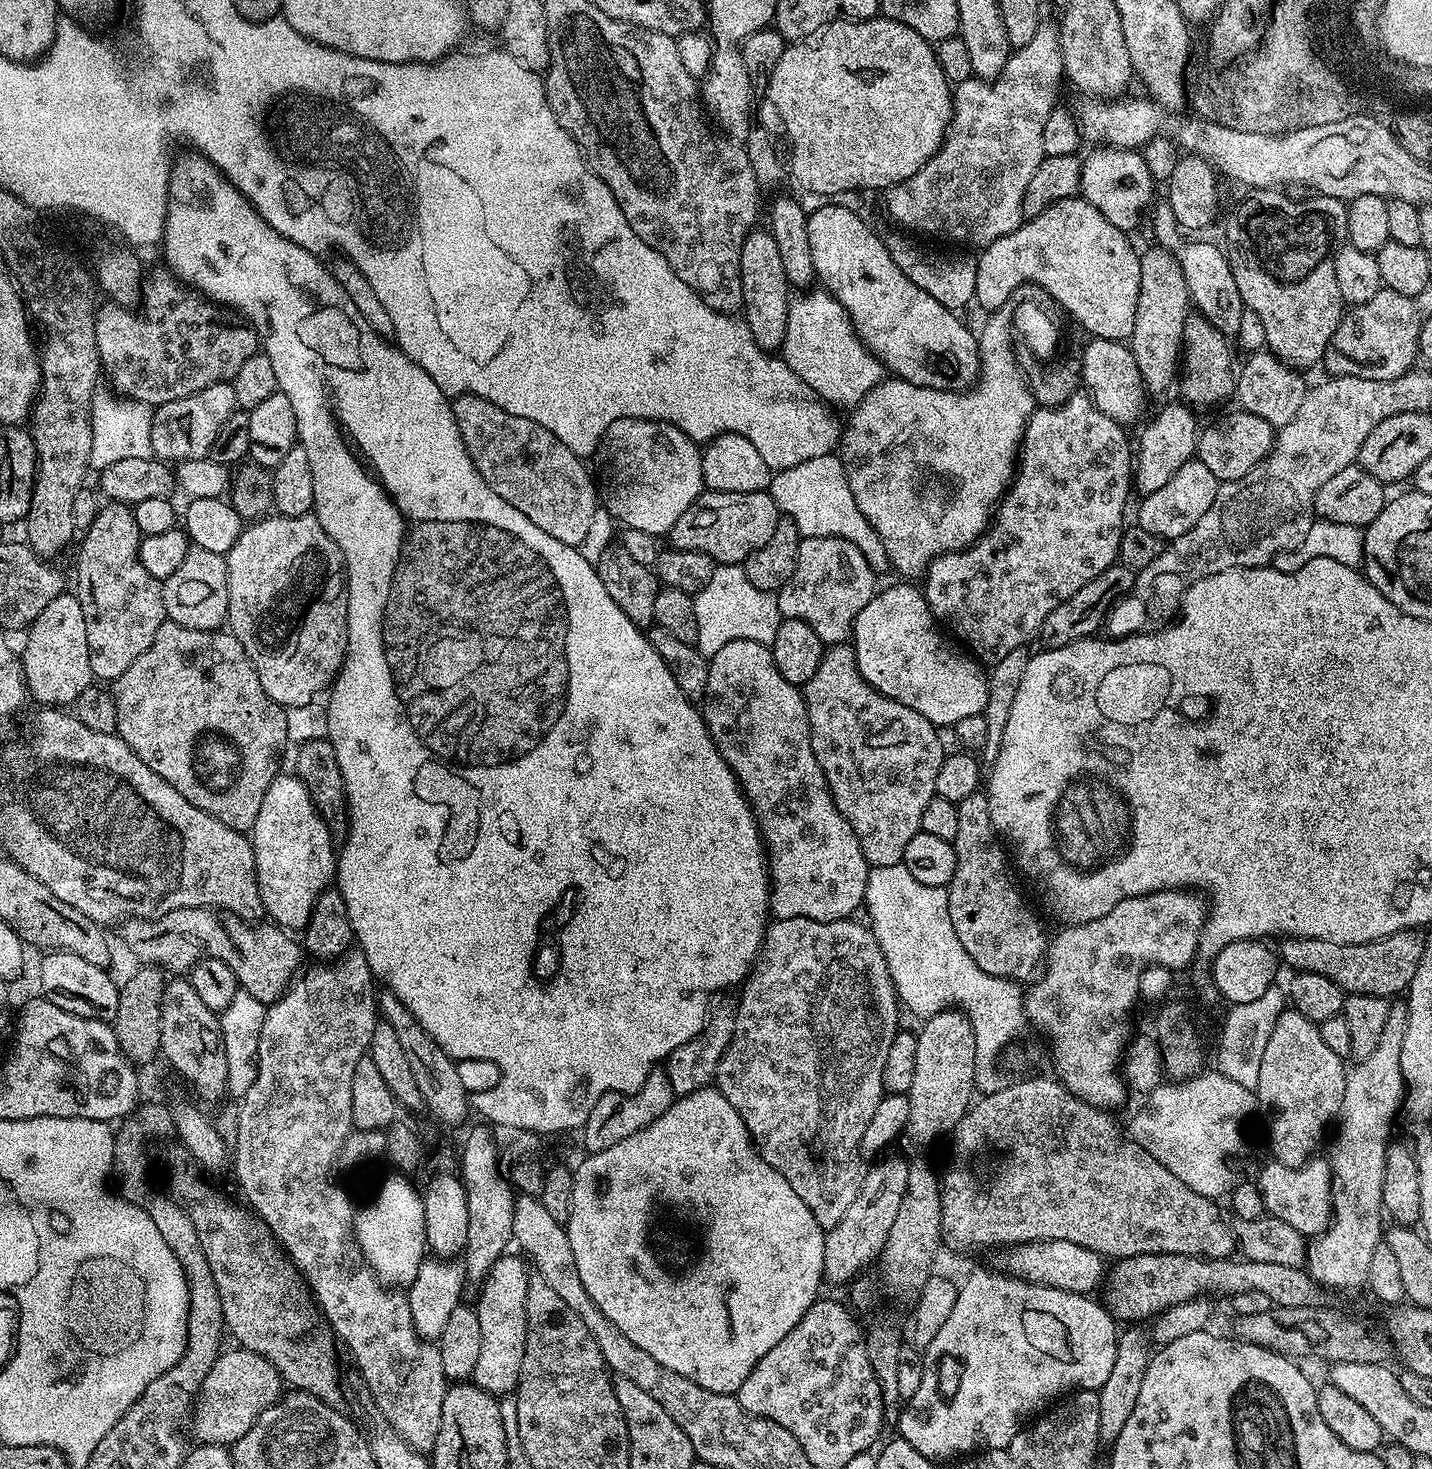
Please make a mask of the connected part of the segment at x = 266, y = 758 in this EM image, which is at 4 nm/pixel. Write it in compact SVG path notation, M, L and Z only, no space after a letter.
M165 619L150 642L150 650L141 654L118 679L111 681L114 706L118 706L116 732L186 802L206 810L218 822L247 833L258 818L270 782L278 775L280 751L289 743L286 734L286 709L258 682L258 674L242 650L242 642L231 631L190 630L178 622Z

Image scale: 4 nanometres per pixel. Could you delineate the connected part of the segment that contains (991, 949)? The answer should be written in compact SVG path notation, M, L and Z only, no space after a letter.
M978 790L970 794L970 798L962 798L956 809L958 834L952 840L956 865L954 878L946 886L954 934L958 934L958 942L962 942L966 954L970 954L986 974L1003 980L1031 981L1046 959L1049 937L1044 937L1044 928L1035 910L1024 901L1022 893L1016 892L1005 845L992 825L987 795Z

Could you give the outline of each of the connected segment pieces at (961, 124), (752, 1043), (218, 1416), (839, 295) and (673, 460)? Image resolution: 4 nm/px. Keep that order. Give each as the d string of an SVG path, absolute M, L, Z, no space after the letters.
M1042 22L1038 26L1038 31L1034 34L1034 38L1030 38L1030 42L1026 42L1024 48L1015 49L1013 56L1006 62L1006 66L998 79L989 83L987 80L973 78L955 85L952 98L952 121L948 124L948 133L944 136L944 143L932 155L930 162L926 162L926 166L922 166L922 170L918 170L918 174L914 174L909 180L903 180L892 185L891 188L883 193L884 208L888 211L889 218L900 227L897 229L907 230L909 233L929 232L932 236L940 236L943 232L948 232L950 239L961 240L964 244L977 244L977 249L980 250L987 248L990 242L994 242L1014 230L1018 230L1026 219L1024 214L1026 188L1030 186L1030 178L1034 178L1034 170L1038 170L1038 166L1044 161L1045 157L1044 147L1042 146L1042 130L1046 130L1046 118L1050 118L1052 109L1057 107L1056 87L1059 86L1060 80L1063 81L1064 79L1064 58L1060 49L1059 27L1055 23Z
M786 918L785 920L773 919L768 929L764 932L764 941L760 947L760 954L756 957L752 971L748 979L744 981L738 992L736 1006L736 1021L734 1022L734 1038L730 1038L730 1046L726 1046L726 1054L722 1054L722 1062L718 1062L715 1087L738 1110L738 1118L746 1126L748 1135L756 1145L762 1159L810 1206L810 1214L819 1222L820 1227L827 1230L838 1226L850 1210L850 1202L858 1198L860 1181L864 1179L866 1171L865 1161L862 1159L860 1147L862 1146L862 1134L866 1131L866 1125L878 1107L878 1102L886 1095L882 1082L882 1069L886 1066L886 1053L890 1051L890 1042L894 1042L896 1033L901 1027L900 1012L902 1005L896 994L896 987L890 978L890 970L886 966L886 958L874 938L871 927L867 923L859 924L859 919L831 920L830 922L818 922L810 918Z
M239 1346L221 1351L219 1358L210 1366L210 1374L200 1387L196 1396L196 1406L192 1409L190 1432L201 1444L222 1444L231 1446L254 1426L254 1422L271 1404L275 1404L282 1395L282 1381L278 1370L262 1358Z
M832 203L808 213L810 254L814 254L814 270L816 271L817 281L845 308L849 317L852 319L853 326L856 328L857 335L861 338L865 347L880 360L883 367L887 369L889 373L895 374L899 379L910 382L914 386L926 386L934 390L942 390L943 392L962 392L971 388L972 385L979 380L981 374L980 345L978 343L977 333L975 331L971 332L971 330L956 317L959 315L957 315L953 309L942 306L942 302L938 302L938 298L930 298L930 294L926 294L926 290L914 286L914 282L910 282L910 278L906 278L906 274L902 274L898 262L894 262L894 258L890 254L887 243L882 239L882 236L880 240L879 234L876 233L862 217L864 216L861 215L860 212L851 212L840 205Z
M618 418L606 426L604 436L600 439L598 457L604 467L604 484L602 480L602 504L616 520L621 520L624 528L646 530L646 534L663 537L690 510L700 493L705 491L703 480L702 448L682 430L678 430L665 420L639 420L638 418Z

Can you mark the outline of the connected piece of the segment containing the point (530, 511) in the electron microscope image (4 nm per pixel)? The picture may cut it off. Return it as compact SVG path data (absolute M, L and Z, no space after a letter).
M465 391L464 395L452 400L452 413L458 422L462 442L470 454L470 462L474 462L478 474L482 474L490 490L494 490L498 498L506 498L510 506L522 510L522 514L526 514L534 526L546 530L550 538L558 538L558 542L573 546L583 545L596 520L596 504L598 508L598 484L584 469L585 461L558 442L558 438L554 438L546 426L538 426L538 422L530 422L530 418L518 418L518 414L506 414L502 406L494 406L494 402L481 396Z

